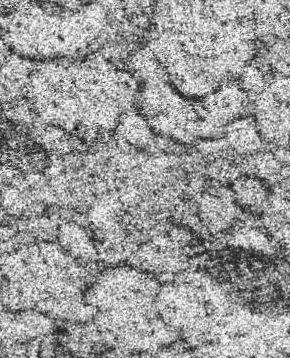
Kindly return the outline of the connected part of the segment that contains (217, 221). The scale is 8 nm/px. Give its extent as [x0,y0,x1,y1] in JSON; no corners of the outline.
[198,186,246,234]

